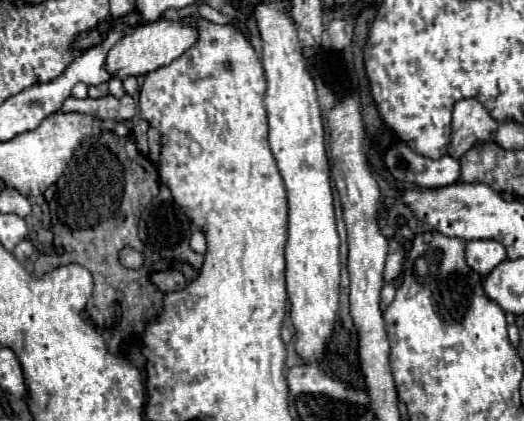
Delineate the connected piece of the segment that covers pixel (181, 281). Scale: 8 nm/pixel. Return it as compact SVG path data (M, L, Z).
M166 270L166 272L152 272L150 276L152 284L162 292L162 294L168 294L168 292L176 292L176 290L182 290L186 286L186 278L182 272L176 272L176 270Z

